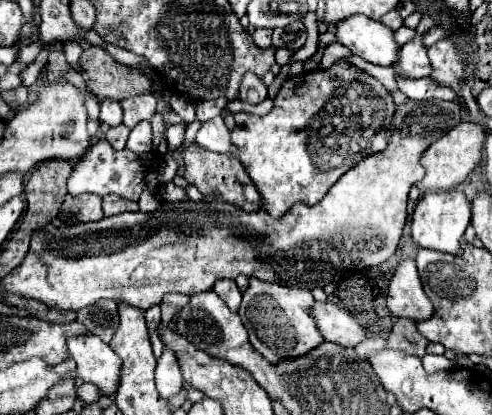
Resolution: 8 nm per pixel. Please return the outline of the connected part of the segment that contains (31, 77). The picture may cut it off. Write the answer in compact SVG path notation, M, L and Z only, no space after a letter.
M40 52L40 54L36 56L36 60L22 70L20 76L22 76L22 84L24 84L26 88L30 88L30 86L34 86L34 84L38 82L38 76L40 76L40 72L42 72L44 66L46 66L46 58L48 58L48 54L46 54L46 52Z

